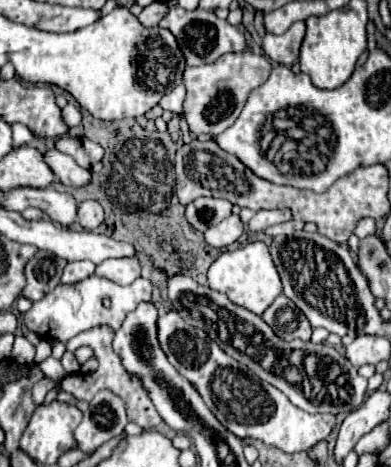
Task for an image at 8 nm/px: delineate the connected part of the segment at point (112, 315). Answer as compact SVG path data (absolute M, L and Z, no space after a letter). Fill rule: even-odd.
M92 274L86 280L70 284L70 286L56 286L42 300L34 302L34 306L24 314L24 324L28 326L28 330L36 332L38 336L46 340L60 340L66 344L76 334L96 328L96 326L110 324L114 330L118 330L118 326L122 326L130 310L136 310L140 302L150 300L150 292L152 292L152 284L146 278L138 278L128 286L120 286L116 282L110 282L106 278ZM104 298L112 300L110 308L102 306Z

